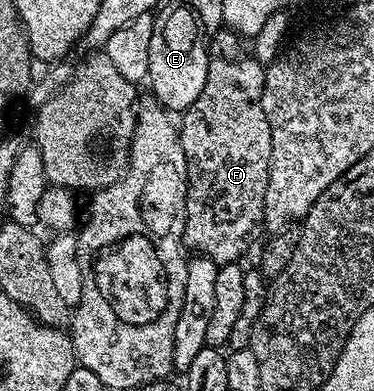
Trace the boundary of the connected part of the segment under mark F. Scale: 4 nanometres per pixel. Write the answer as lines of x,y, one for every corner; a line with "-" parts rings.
221,28
211,35
210,53
208,55
208,83
206,88
202,88
202,96
194,100
190,109
183,111
184,123
179,123
180,143
186,156
188,165
188,191
186,192
186,208
184,209
184,244
189,251
197,255
209,258
211,262
223,264
225,262
239,263
240,257
252,246
252,241
256,238
256,233
261,233
264,225
264,197
268,187
268,169
272,159
272,141
270,140
270,128
264,115
264,110
260,106
260,97
264,91
264,71
265,67
257,62
255,57
246,49
245,43
231,29

